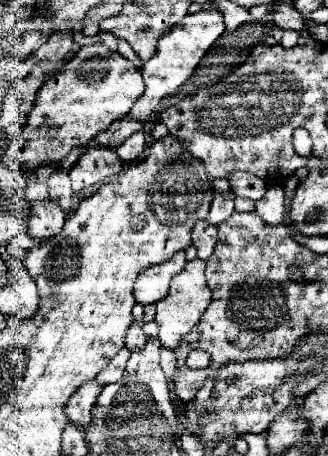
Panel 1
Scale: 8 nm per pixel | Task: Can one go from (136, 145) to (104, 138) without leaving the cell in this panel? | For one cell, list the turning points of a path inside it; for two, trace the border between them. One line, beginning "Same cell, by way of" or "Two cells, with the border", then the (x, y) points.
Two cells, with the border (115, 149), (119, 145), (121, 145), (121, 143), (123, 143), (125, 139), (128, 139), (131, 135), (137, 134), (138, 132), (144, 132)

